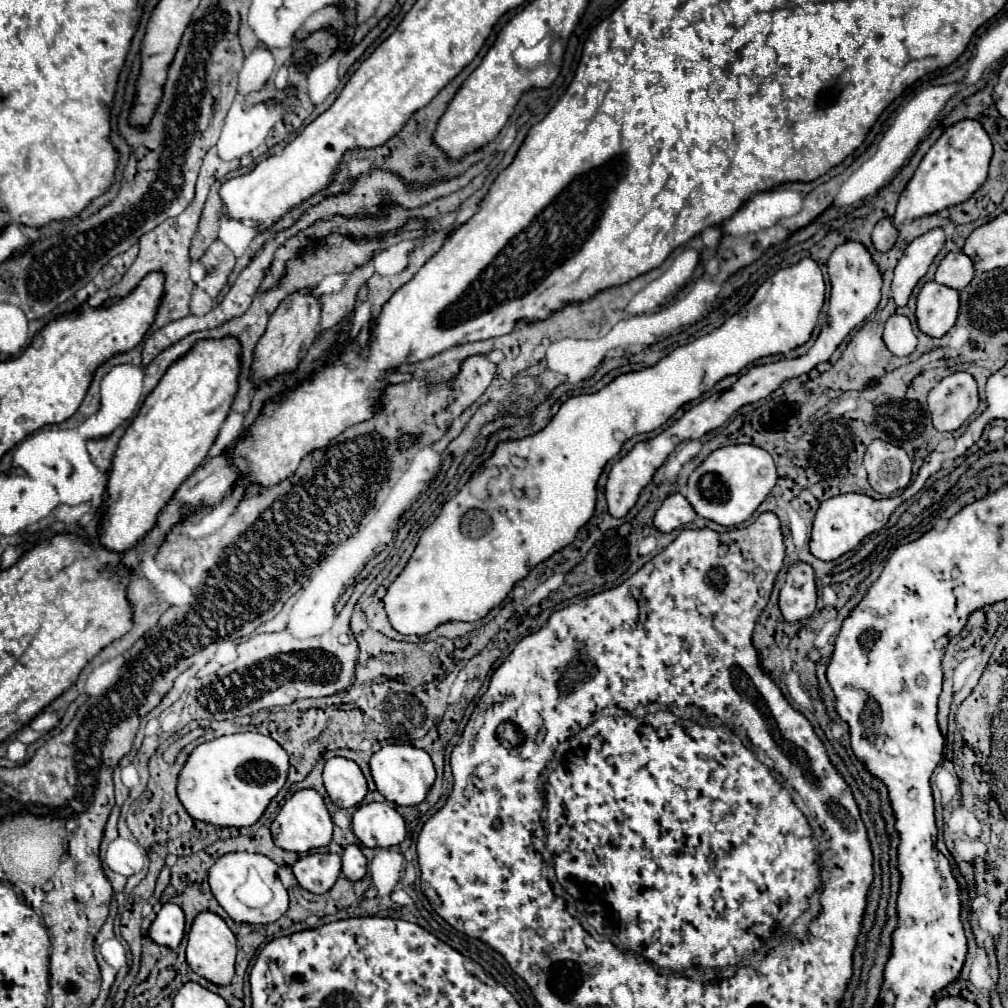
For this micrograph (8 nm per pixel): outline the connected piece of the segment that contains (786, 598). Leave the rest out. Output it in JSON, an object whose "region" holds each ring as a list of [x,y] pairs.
{"region":[[[797,563],[789,567],[787,581],[779,597],[779,607],[785,621],[797,623],[809,617],[815,611],[815,601],[817,601],[817,587],[811,565]]]}

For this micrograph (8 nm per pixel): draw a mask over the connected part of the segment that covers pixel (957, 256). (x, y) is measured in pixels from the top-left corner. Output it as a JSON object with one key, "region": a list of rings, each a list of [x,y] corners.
{"region":[[[949,253],[937,267],[935,273],[935,281],[941,285],[947,285],[951,289],[961,291],[963,287],[967,287],[973,279],[973,263],[971,259],[967,259],[967,255],[959,253]]]}

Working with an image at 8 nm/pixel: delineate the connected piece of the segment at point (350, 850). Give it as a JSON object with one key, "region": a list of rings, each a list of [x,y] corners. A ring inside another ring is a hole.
{"region":[[[349,845],[343,851],[343,875],[351,881],[359,881],[363,879],[365,873],[367,873],[367,859],[363,851],[357,845]]]}

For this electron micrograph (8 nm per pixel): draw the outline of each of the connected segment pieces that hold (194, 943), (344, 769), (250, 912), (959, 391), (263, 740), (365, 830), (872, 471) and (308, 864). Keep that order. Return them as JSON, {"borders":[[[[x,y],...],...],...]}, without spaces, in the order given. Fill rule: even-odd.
{"borders":[[[[203,911],[203,915],[197,915],[191,931],[187,935],[187,963],[189,967],[203,979],[215,983],[215,985],[229,985],[233,975],[235,975],[235,935],[233,931],[225,925],[225,921],[211,913],[211,911]]],[[[331,757],[323,769],[323,783],[333,805],[341,809],[355,807],[367,795],[367,781],[355,761]]],[[[237,851],[219,857],[209,869],[209,885],[217,903],[235,923],[273,923],[289,907],[287,889],[277,877],[277,865],[265,855]]],[[[969,373],[941,379],[929,393],[929,411],[937,431],[959,429],[979,407],[977,383]]],[[[235,733],[195,747],[181,769],[177,795],[199,821],[217,827],[249,827],[285,785],[287,773],[289,755],[275,739],[261,733]]],[[[367,803],[353,813],[353,833],[365,847],[393,847],[405,835],[405,821],[389,803]]],[[[875,439],[865,451],[865,469],[875,491],[891,495],[903,491],[911,481],[911,461],[901,447]]],[[[337,853],[305,855],[293,865],[293,873],[303,889],[321,895],[335,885],[341,873],[341,857]]]]}

